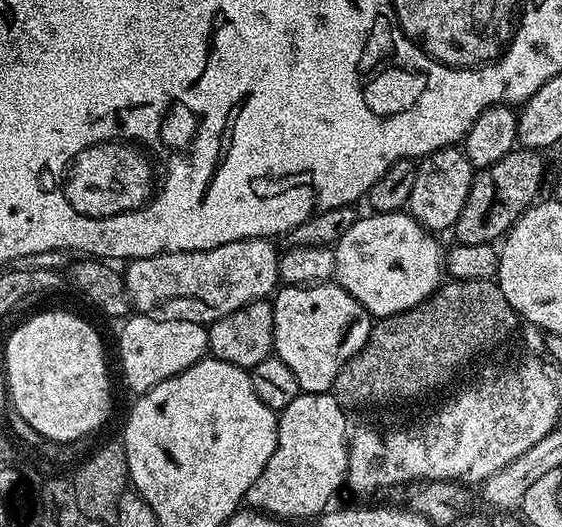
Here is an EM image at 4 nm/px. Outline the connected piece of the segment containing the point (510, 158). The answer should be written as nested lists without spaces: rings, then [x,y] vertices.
[[[516,147],[508,152],[499,162],[480,169],[471,182],[467,202],[463,202],[463,211],[455,225],[456,239],[463,244],[493,244],[500,241],[505,233],[513,227],[514,222],[542,195],[541,183],[545,180],[545,160],[540,151],[532,148]]]

